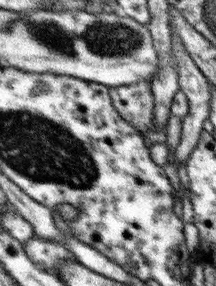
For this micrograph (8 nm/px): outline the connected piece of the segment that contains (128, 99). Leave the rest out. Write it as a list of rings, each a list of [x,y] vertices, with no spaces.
[[[144,79],[138,83],[111,87],[114,108],[124,120],[138,128],[142,134],[155,130],[154,95],[151,81]]]

